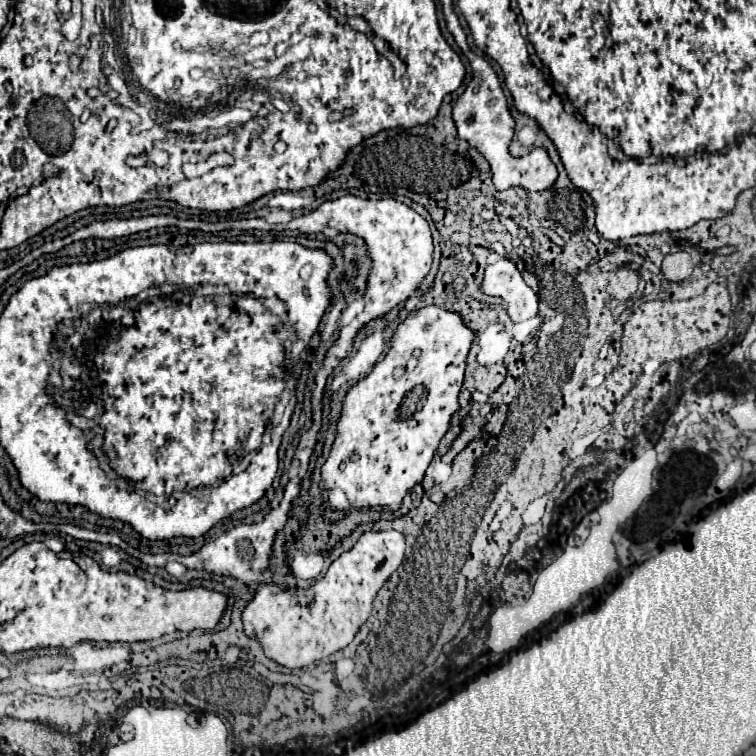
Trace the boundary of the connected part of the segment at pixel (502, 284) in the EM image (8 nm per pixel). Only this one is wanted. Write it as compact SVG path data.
M502 258L486 268L482 290L490 296L500 296L510 304L508 315L512 322L530 320L538 314L536 292L530 286L526 286L520 270L508 258Z

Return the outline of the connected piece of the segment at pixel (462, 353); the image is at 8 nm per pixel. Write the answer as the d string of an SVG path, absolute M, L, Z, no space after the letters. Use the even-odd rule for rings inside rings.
M436 304L424 306L420 310L412 310L406 316L406 320L402 320L396 326L394 336L390 340L390 350L386 352L386 356L380 362L376 362L376 366L372 368L372 372L366 378L362 378L360 382L350 386L350 390L344 396L342 414L336 424L336 440L330 448L330 454L328 454L320 474L322 474L324 490L330 492L334 488L340 488L346 492L348 508L334 508L328 502L322 504L324 518L328 522L336 522L336 520L344 518L348 512L364 510L364 508L394 514L396 510L400 510L404 496L416 484L422 482L426 468L430 466L430 462L438 450L440 440L450 430L452 416L460 410L458 394L464 384L466 358L472 348L474 336L476 336L476 332L464 324L464 320L458 312L444 310ZM418 384L424 384L428 388L428 398L426 398L424 408L410 418L410 424L406 424L406 420L396 420L396 410L398 410L404 394Z

